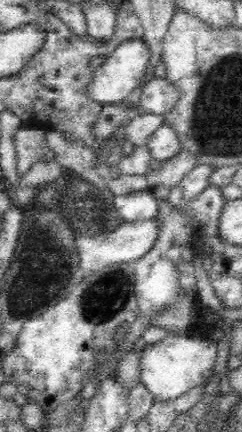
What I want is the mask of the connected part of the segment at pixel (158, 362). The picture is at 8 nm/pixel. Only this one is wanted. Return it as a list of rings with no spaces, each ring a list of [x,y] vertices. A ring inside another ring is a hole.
[[[170,335],[145,350],[141,380],[158,400],[180,398],[190,390],[206,384],[216,364],[217,344],[208,337]]]

